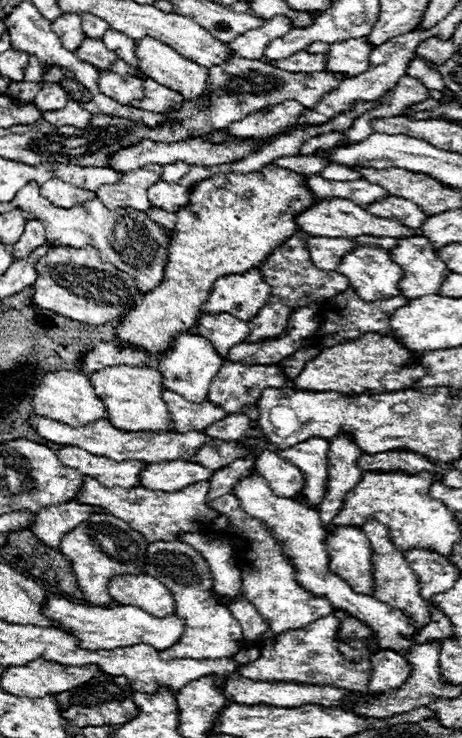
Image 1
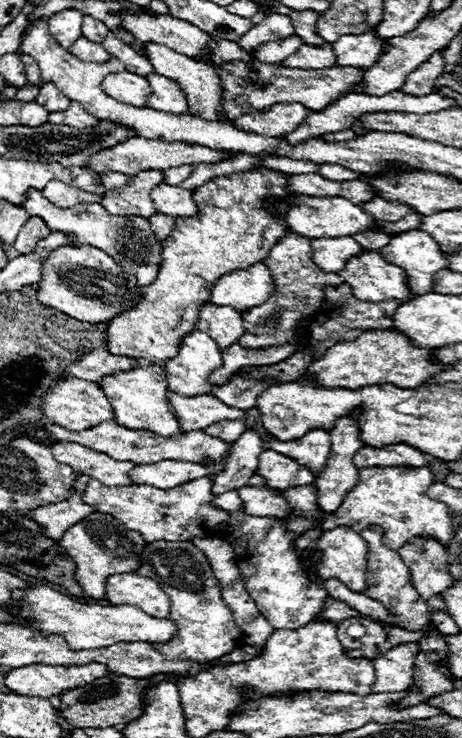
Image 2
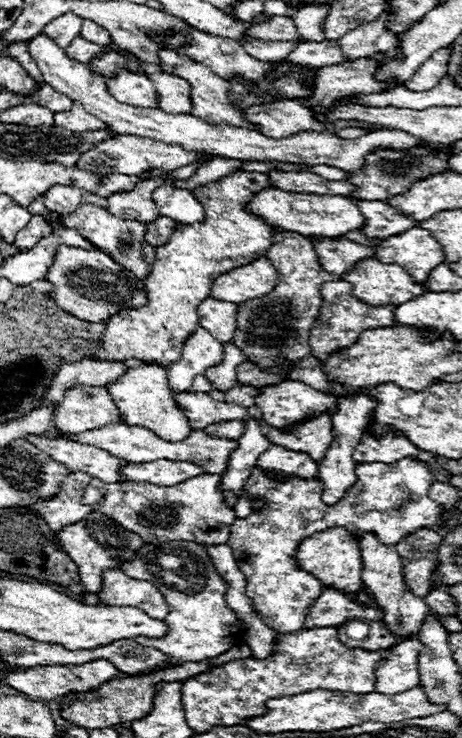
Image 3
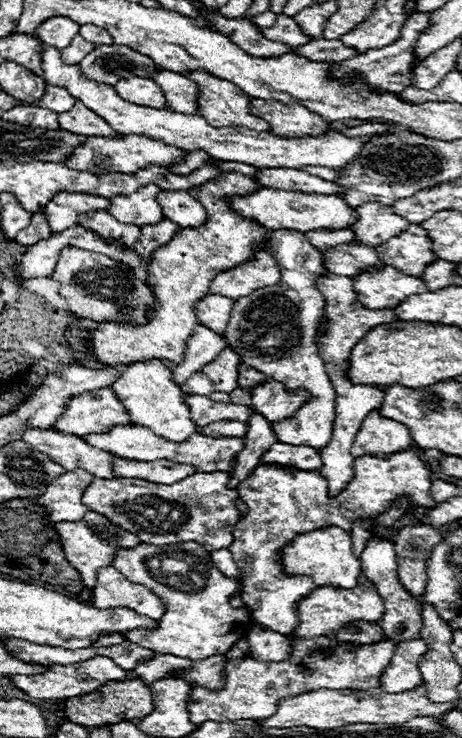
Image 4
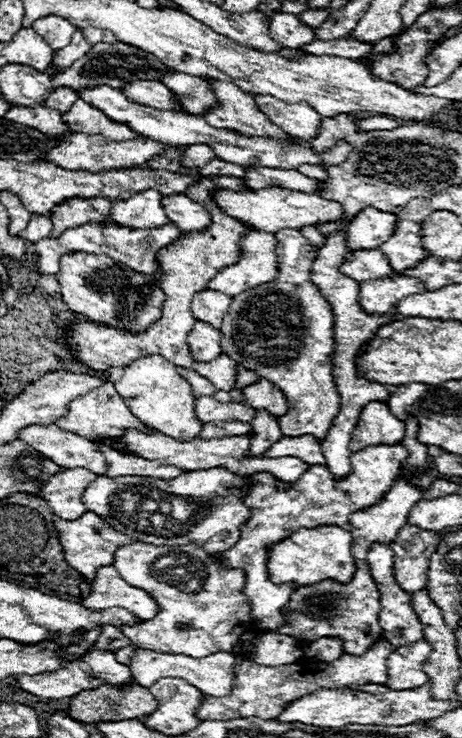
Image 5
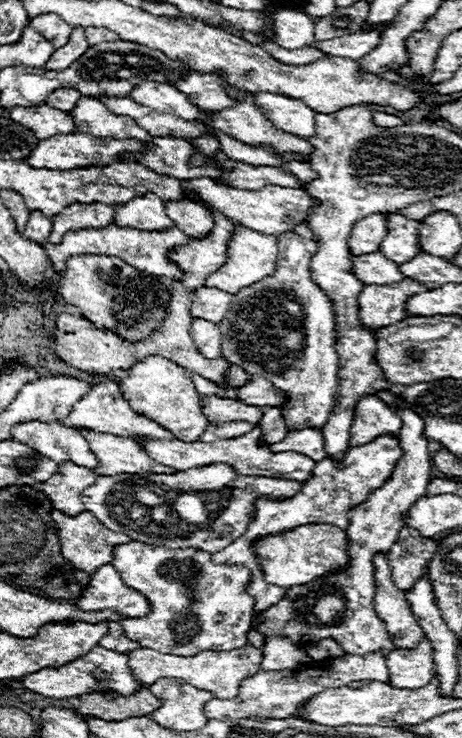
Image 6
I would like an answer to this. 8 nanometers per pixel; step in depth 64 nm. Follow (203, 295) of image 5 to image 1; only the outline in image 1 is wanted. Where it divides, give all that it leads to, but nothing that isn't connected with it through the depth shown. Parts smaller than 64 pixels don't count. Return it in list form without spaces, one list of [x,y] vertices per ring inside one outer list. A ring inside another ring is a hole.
[[[216,314],[216,316],[202,316],[200,318],[200,336],[210,340],[216,352],[222,358],[228,358],[232,346],[244,342],[250,336],[248,324],[230,316],[230,314]]]

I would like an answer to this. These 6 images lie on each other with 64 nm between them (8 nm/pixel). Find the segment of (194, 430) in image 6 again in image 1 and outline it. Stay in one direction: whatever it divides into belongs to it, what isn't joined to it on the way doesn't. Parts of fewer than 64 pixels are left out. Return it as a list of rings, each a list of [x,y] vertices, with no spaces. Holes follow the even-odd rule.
[[[110,366],[90,374],[90,382],[96,396],[108,410],[108,420],[126,432],[170,432],[170,414],[162,400],[162,376],[156,368],[134,368],[134,366]]]

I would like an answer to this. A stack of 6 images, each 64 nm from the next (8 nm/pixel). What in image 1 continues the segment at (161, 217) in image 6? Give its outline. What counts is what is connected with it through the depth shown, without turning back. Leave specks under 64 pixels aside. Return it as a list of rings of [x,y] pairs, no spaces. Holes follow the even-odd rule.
[[[146,166],[130,172],[122,172],[120,182],[100,186],[96,196],[106,204],[108,210],[130,206],[142,212],[148,212],[150,200],[146,196],[146,190],[150,184],[158,182],[162,178],[162,166]]]

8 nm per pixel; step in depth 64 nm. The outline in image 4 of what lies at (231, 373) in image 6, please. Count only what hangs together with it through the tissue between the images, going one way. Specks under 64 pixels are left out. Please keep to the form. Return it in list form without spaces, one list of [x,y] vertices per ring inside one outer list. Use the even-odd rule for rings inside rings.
[[[240,364],[240,370],[238,370],[240,388],[254,388],[254,386],[258,386],[262,382],[268,382],[268,380],[270,378],[264,376],[262,372],[258,372],[258,370],[254,370],[254,368],[246,366],[246,364]]]

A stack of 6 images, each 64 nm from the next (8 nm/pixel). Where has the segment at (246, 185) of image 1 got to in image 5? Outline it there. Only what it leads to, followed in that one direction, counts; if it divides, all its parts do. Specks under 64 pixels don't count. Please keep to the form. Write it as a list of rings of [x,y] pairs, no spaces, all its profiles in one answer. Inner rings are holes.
[[[210,176],[210,178],[202,178],[202,182],[198,182],[186,190],[188,198],[206,206],[206,210],[212,216],[212,224],[202,232],[186,232],[182,238],[178,238],[178,242],[172,242],[170,246],[166,246],[158,252],[158,266],[160,266],[162,274],[156,280],[156,284],[160,286],[160,290],[166,296],[166,302],[162,306],[162,316],[144,332],[126,332],[120,328],[92,324],[92,322],[80,322],[80,324],[72,326],[72,330],[68,332],[68,340],[72,344],[72,352],[78,356],[80,362],[88,364],[90,368],[94,368],[98,372],[104,372],[112,366],[128,366],[130,362],[134,362],[138,358],[160,354],[174,366],[196,370],[198,374],[208,378],[216,386],[216,390],[224,390],[224,392],[234,390],[236,362],[224,352],[218,356],[220,368],[218,368],[218,358],[210,364],[194,364],[194,360],[190,358],[190,348],[188,348],[188,340],[186,340],[196,322],[196,318],[190,312],[190,302],[192,302],[194,294],[206,290],[206,284],[218,274],[218,270],[222,270],[230,264],[236,264],[240,260],[240,256],[242,256],[240,240],[244,238],[244,234],[248,230],[246,224],[238,222],[236,218],[230,218],[226,212],[222,212],[218,208],[218,204],[212,198],[212,194],[216,190],[236,190],[238,192],[238,190],[248,190],[248,188],[246,188],[244,180],[236,178],[236,176]]]

